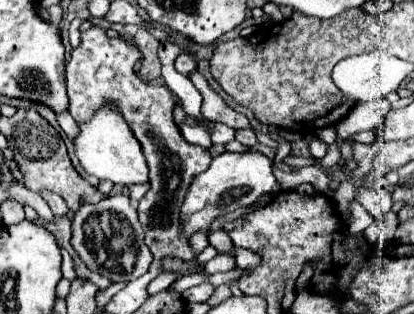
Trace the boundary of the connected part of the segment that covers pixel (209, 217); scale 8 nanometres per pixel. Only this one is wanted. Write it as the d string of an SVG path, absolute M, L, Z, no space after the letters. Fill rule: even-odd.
M251 150L237 152L237 154L223 152L223 154L215 156L209 170L195 176L193 184L187 192L185 204L181 208L181 220L183 220L185 234L191 236L201 228L209 228L211 222L219 214L233 212L239 206L249 206L255 200L259 200L261 194L275 192L279 188L279 184L275 180L273 168L275 168L275 160L261 152L251 152Z

